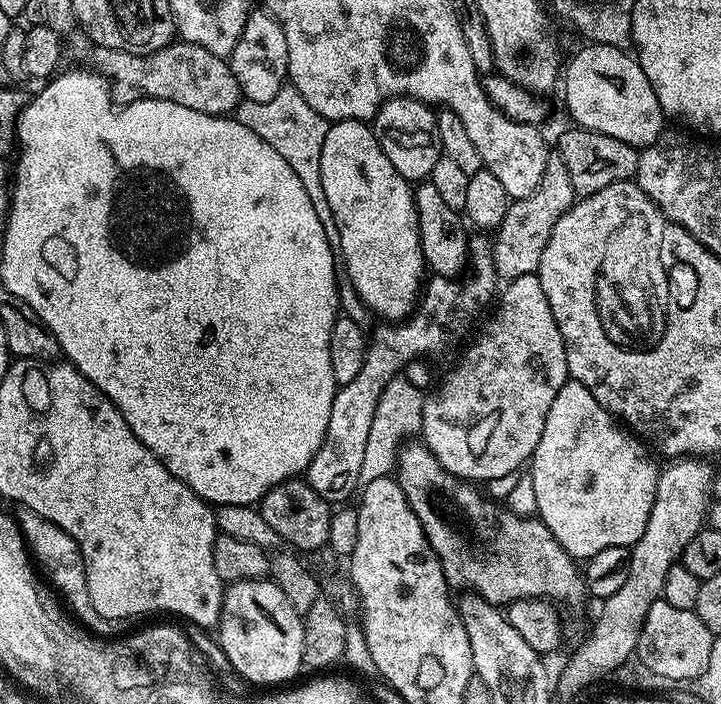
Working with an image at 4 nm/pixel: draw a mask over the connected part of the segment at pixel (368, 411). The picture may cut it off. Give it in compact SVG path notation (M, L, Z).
M476 234L471 237L470 268L473 268L473 272L467 273L468 281L459 284L459 279L433 275L423 285L422 299L417 303L412 315L399 322L381 323L371 333L371 343L362 362L362 370L358 370L358 378L354 378L354 382L339 385L332 403L324 445L314 454L306 469L308 484L321 498L327 500L329 505L340 506L351 501L348 499L352 495L353 499L361 487L362 457L366 454L366 442L378 420L380 395L384 387L412 360L433 358L432 356L439 352L446 351L451 344L458 343L471 330L472 323L480 316L480 311L488 303L493 303L498 292L496 257L493 241L484 236L487 235Z

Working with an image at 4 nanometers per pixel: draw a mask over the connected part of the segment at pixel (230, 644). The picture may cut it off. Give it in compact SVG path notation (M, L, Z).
M271 578L233 580L225 587L218 641L234 670L249 685L284 684L302 672L304 622L290 598Z

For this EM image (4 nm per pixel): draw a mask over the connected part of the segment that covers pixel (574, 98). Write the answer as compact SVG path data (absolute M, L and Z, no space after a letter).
M588 42L583 46L585 48L573 54L569 64L567 61L562 72L564 104L569 114L576 119L579 127L588 132L618 138L618 142L626 142L637 150L649 148L659 136L664 135L666 117L640 61L625 49L609 44Z

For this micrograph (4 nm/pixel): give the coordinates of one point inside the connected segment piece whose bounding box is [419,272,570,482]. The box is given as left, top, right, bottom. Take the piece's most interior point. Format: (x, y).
(484, 421)

